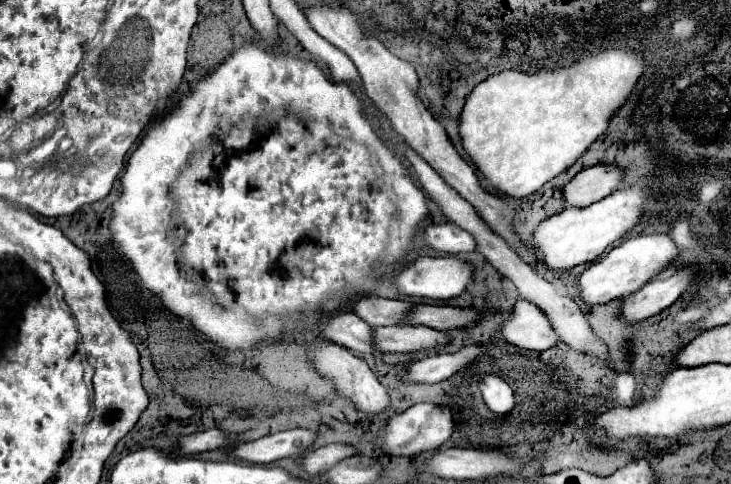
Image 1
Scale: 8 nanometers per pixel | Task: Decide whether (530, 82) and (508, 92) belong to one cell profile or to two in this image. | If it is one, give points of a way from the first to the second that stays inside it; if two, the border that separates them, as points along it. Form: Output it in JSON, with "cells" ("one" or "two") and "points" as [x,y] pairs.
{"cells":"one","points":[[520,90]]}

